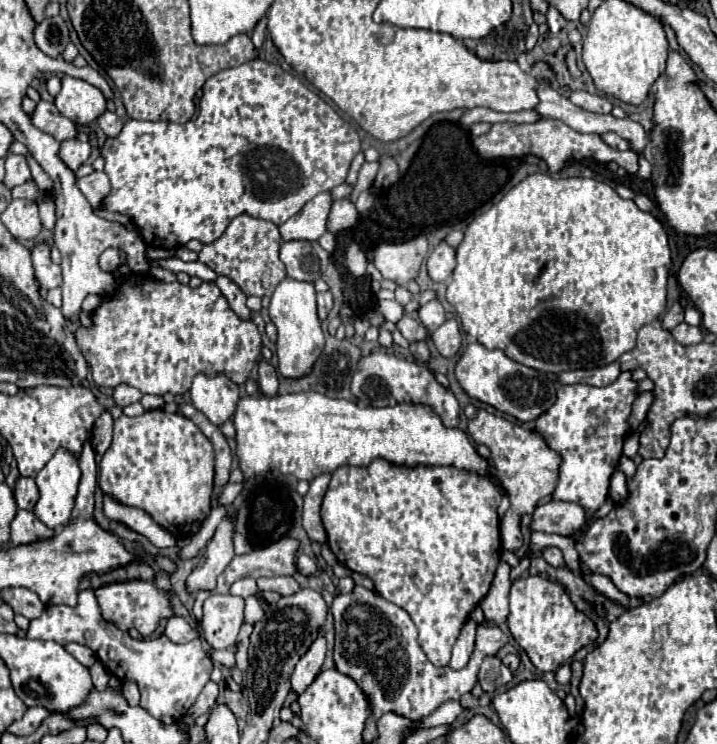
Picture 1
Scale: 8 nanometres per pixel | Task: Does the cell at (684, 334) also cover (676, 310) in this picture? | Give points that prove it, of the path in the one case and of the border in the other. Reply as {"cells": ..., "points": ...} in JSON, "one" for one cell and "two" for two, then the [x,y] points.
{"cells":"two","points":[[671,333],[679,324],[682,324],[684,321]]}

